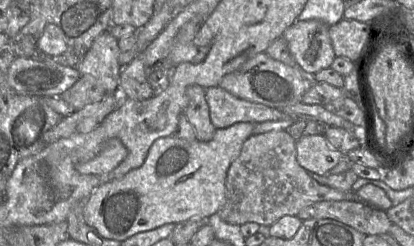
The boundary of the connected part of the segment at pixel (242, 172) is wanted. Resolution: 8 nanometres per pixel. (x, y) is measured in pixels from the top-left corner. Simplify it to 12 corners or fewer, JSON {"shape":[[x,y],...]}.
{"shape":[[287,130],[231,163],[225,222],[271,226],[320,201],[361,201],[299,165]]}

